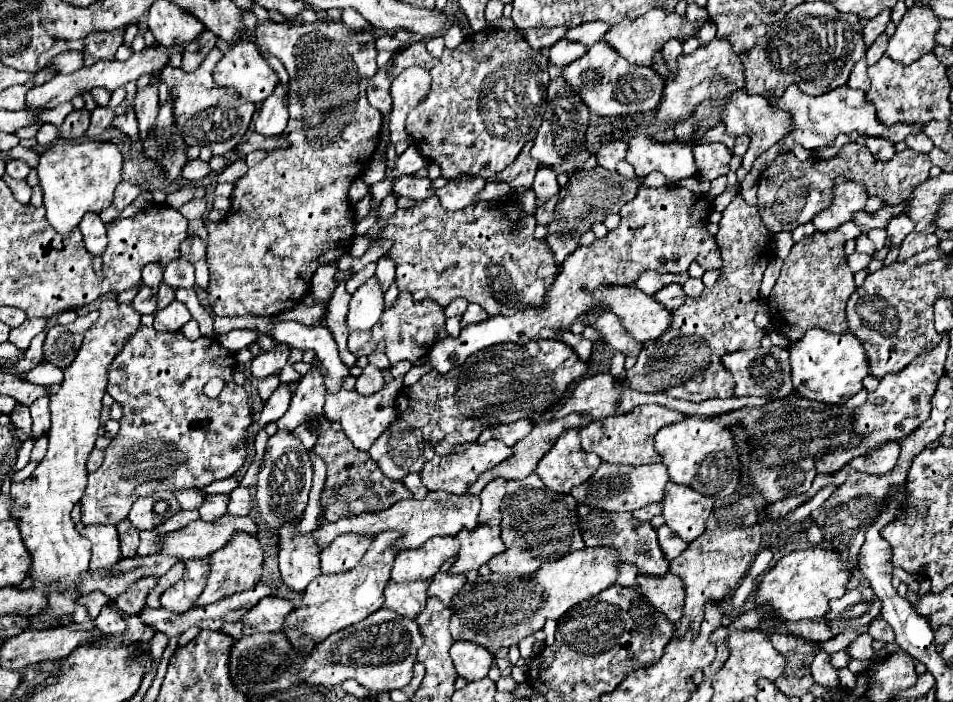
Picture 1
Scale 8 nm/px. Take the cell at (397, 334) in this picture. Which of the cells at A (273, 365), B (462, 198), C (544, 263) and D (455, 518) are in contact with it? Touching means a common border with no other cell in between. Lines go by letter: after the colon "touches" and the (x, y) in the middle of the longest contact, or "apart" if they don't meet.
A: apart
B: apart
C: touches (422, 299)
D: apart

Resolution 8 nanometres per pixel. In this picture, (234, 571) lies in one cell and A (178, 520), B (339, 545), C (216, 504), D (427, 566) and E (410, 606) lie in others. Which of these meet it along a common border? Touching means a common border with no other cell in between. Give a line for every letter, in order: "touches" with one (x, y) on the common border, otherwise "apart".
A: apart
B: apart
C: apart
D: apart
E: apart

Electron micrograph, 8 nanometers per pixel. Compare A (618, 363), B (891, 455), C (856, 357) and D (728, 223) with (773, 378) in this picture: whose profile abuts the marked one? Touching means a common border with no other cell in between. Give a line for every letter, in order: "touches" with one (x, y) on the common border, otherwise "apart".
A: apart
B: apart
C: touches (790, 368)
D: touches (729, 370)

